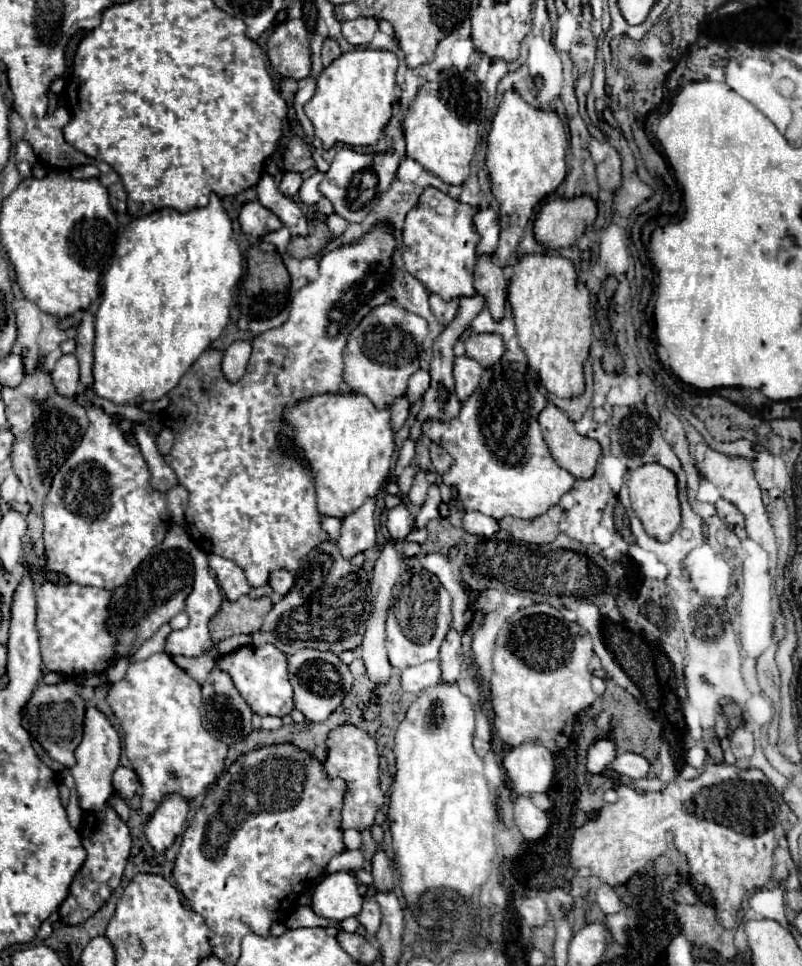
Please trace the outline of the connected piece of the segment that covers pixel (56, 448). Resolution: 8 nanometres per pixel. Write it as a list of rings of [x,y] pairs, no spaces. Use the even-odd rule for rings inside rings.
[[[37,369],[33,375],[27,375],[23,383],[15,389],[5,387],[1,391],[1,399],[7,407],[7,419],[11,433],[15,435],[13,443],[13,471],[19,477],[21,485],[27,491],[27,501],[31,503],[31,513],[27,515],[27,533],[23,535],[23,567],[33,575],[37,583],[43,583],[43,573],[47,571],[47,557],[43,545],[43,501],[47,491],[51,489],[51,479],[59,471],[59,467],[73,453],[75,443],[81,441],[83,431],[89,427],[87,411],[73,403],[73,399],[63,397],[51,385],[51,377],[47,371]]]

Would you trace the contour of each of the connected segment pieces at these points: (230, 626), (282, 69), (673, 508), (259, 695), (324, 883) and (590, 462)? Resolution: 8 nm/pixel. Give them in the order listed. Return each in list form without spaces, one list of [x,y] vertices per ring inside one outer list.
[[[249,595],[239,597],[237,601],[223,599],[219,611],[211,617],[209,633],[215,643],[235,633],[255,633],[263,625],[265,615],[273,607],[273,599],[269,595],[251,599]]]
[[[289,19],[279,25],[267,41],[271,67],[283,77],[307,79],[311,75],[311,43],[305,21]]]
[[[647,463],[635,471],[631,471],[629,477],[629,497],[631,505],[641,519],[645,531],[655,537],[657,541],[669,541],[675,529],[681,523],[681,503],[679,503],[679,489],[677,479],[673,471],[667,471],[667,467],[659,463]]]
[[[271,643],[263,647],[247,645],[229,655],[223,655],[217,659],[215,669],[227,671],[231,675],[237,691],[243,695],[251,711],[257,713],[259,717],[267,717],[267,715],[285,717],[295,709],[293,687],[287,679],[287,657],[277,647],[271,647]]]
[[[351,873],[327,875],[313,889],[311,909],[325,919],[343,921],[359,915],[361,907],[363,897],[359,893],[359,883]]]
[[[549,403],[539,415],[539,425],[545,443],[563,469],[577,479],[591,479],[595,475],[601,445],[595,439],[579,435],[563,409]]]

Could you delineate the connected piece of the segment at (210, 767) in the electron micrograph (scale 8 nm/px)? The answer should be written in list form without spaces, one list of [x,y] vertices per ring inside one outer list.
[[[155,653],[145,661],[131,663],[125,677],[111,683],[107,703],[121,723],[123,751],[143,785],[141,809],[145,819],[149,819],[167,793],[195,799],[221,775],[227,745],[203,729],[199,715],[201,689],[167,653]]]

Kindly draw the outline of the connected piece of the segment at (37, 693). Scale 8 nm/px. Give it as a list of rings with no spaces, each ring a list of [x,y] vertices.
[[[67,681],[61,685],[39,685],[33,691],[33,697],[23,713],[23,727],[43,745],[51,759],[59,761],[65,767],[73,767],[77,763],[75,749],[83,739],[83,717],[87,703],[75,693],[75,689],[75,681]]]

